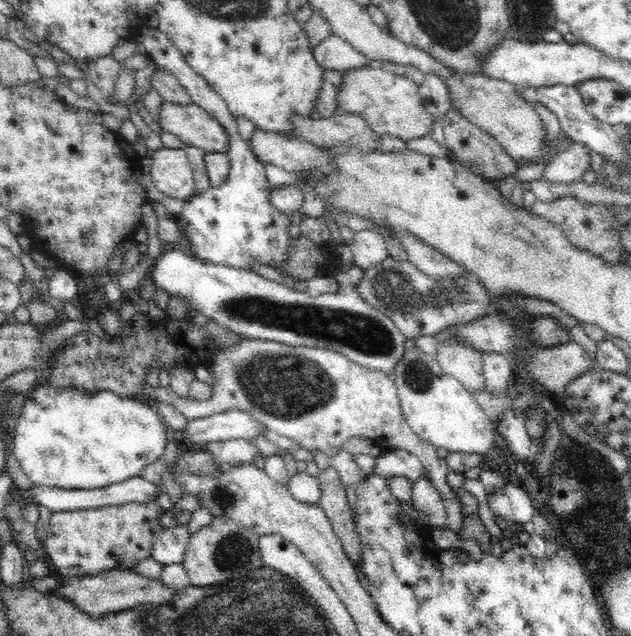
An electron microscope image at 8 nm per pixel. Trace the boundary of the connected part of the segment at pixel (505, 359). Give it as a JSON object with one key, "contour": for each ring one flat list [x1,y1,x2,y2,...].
{"contour":[[510,352,484,353,483,372,485,375,485,391,490,395,500,395,506,391,513,371,510,367]]}

